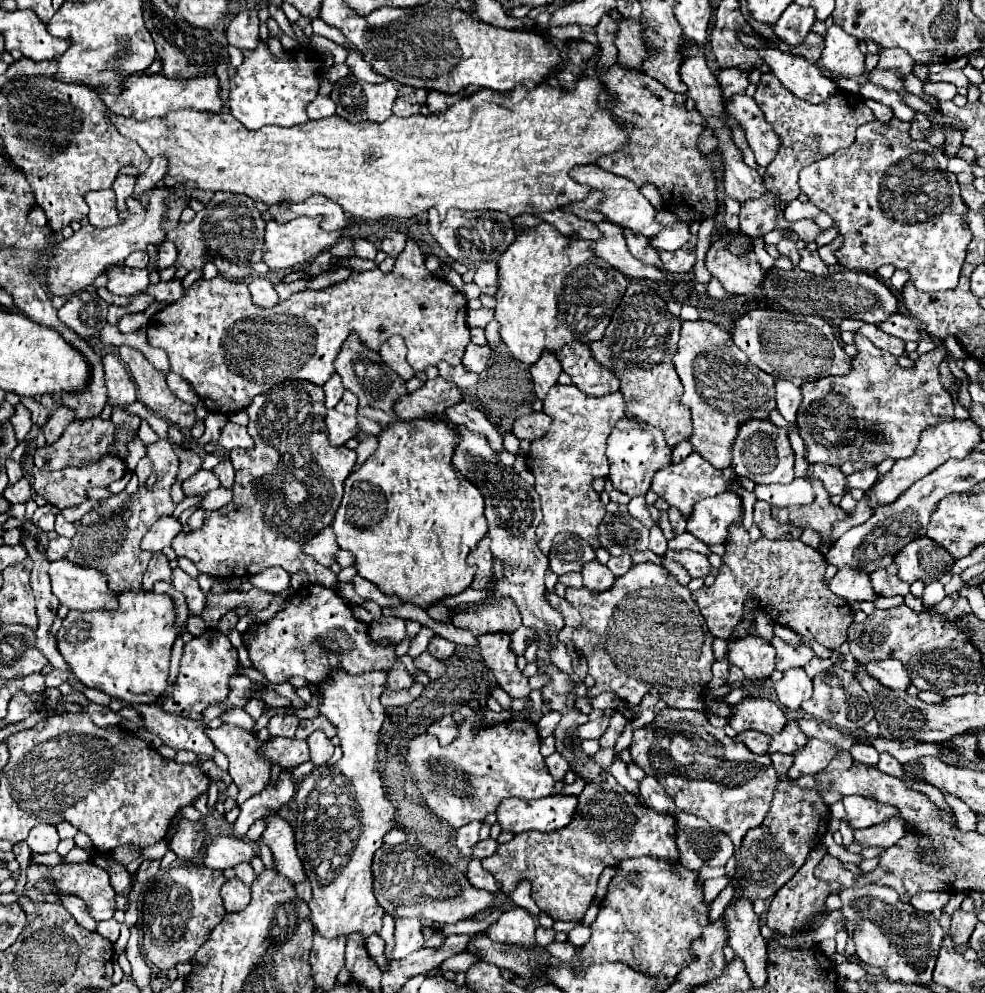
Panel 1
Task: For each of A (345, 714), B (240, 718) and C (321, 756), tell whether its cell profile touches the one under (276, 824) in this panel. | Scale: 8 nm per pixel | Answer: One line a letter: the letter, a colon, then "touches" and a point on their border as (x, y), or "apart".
A: touches (298, 854)
B: apart
C: apart

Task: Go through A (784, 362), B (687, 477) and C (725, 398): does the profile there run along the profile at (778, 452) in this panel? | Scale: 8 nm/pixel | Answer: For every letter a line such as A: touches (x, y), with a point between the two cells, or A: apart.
A: apart
B: touches (734, 470)
C: touches (737, 431)

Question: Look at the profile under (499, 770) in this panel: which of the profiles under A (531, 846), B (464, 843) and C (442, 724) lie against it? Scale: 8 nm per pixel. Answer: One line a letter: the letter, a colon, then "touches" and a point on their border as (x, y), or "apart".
A: apart
B: touches (469, 822)
C: touches (440, 741)

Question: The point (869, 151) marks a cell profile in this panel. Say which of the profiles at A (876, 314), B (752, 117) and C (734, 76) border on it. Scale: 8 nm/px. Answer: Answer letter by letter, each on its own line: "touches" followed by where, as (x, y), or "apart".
A: touches (859, 271)
B: apart
C: apart

